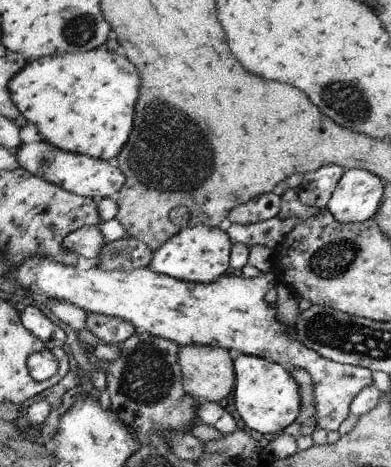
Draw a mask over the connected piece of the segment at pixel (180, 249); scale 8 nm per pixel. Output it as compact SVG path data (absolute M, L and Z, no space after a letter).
M196 225L180 230L171 236L158 251L153 251L153 259L149 267L157 273L162 273L189 283L211 283L228 272L230 262L231 237L222 232L219 227Z

